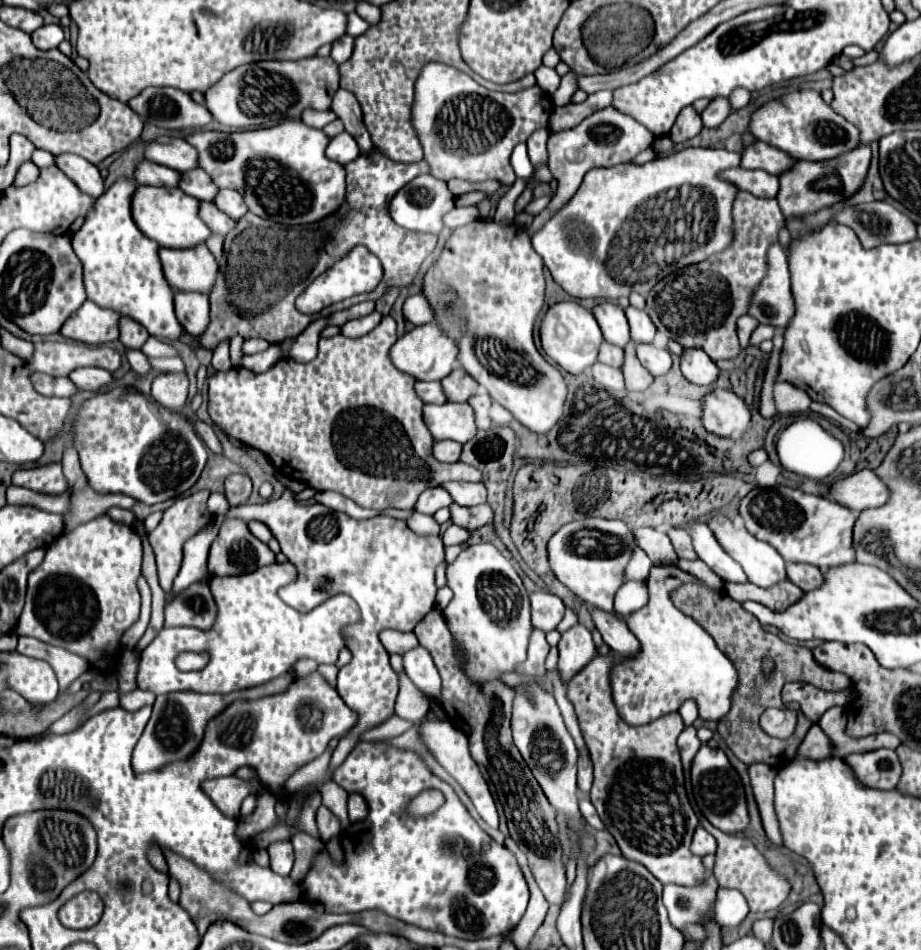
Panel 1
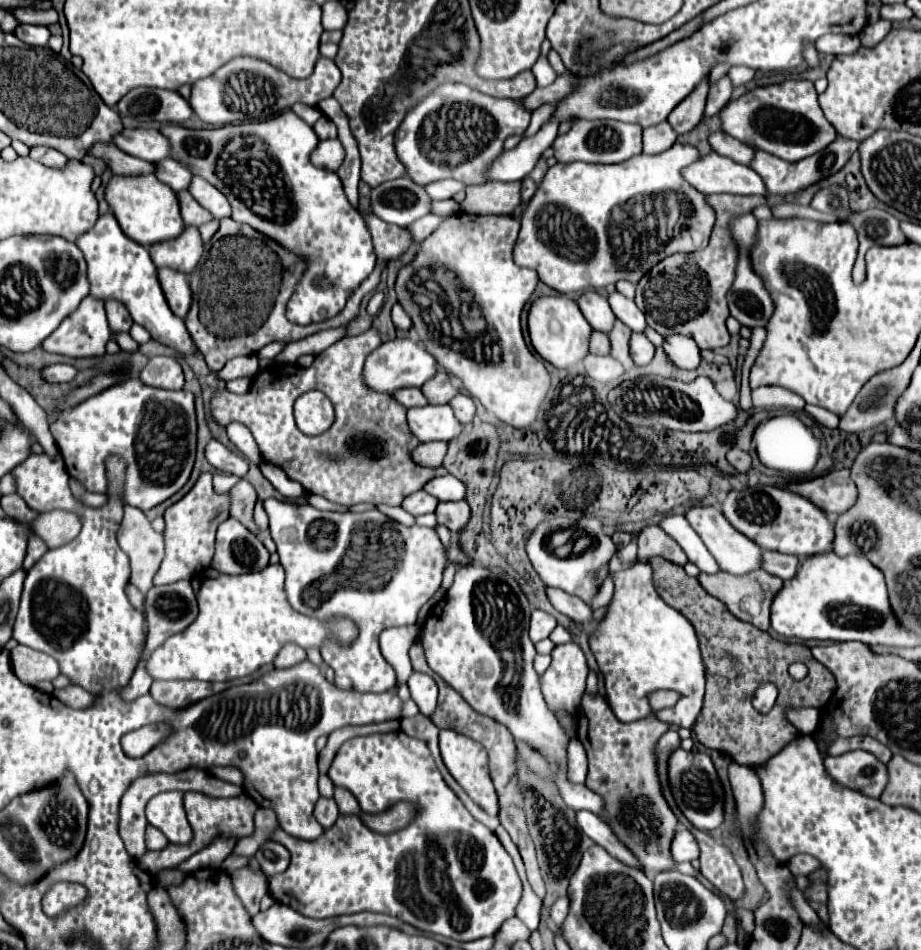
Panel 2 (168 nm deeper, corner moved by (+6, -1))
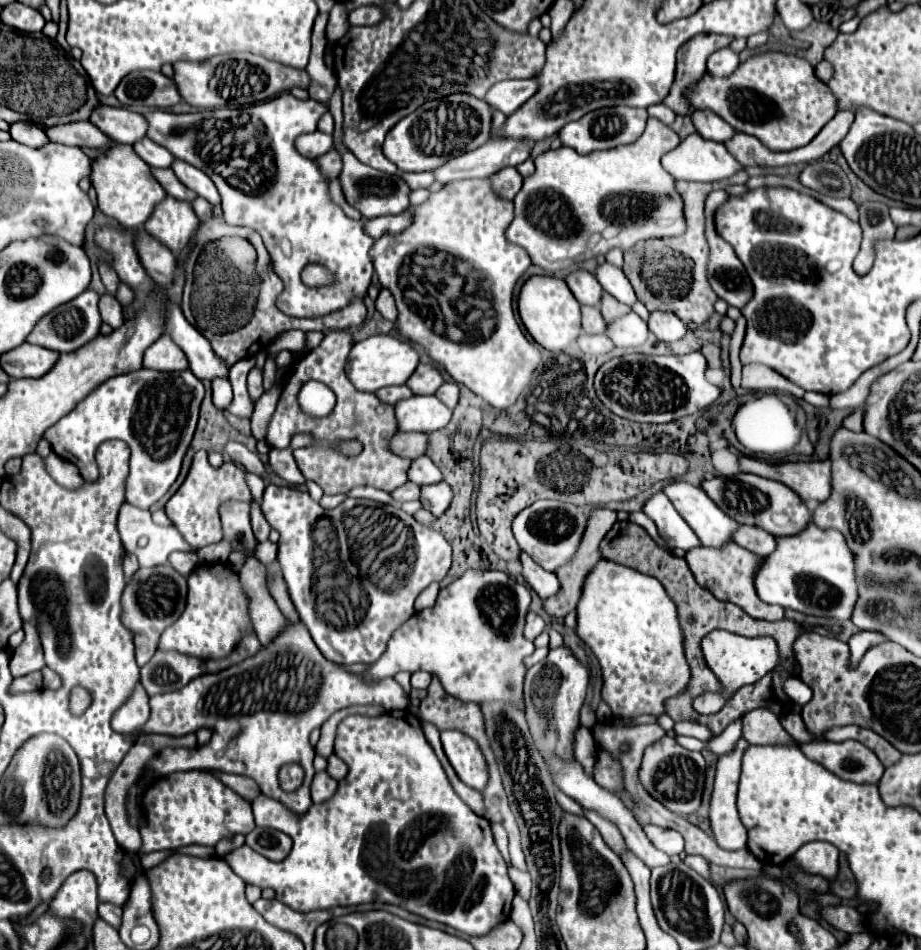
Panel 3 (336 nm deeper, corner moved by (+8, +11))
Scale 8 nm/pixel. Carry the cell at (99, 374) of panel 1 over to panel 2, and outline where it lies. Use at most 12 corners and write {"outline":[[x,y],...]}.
{"outline":[[71,364],[43,368],[49,382],[73,382],[77,368]]}

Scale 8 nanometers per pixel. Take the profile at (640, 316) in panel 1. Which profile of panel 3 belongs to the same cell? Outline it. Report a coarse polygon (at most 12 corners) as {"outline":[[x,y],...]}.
{"outline":[[609,262],[597,266],[603,290],[631,306],[637,300],[631,282]]}

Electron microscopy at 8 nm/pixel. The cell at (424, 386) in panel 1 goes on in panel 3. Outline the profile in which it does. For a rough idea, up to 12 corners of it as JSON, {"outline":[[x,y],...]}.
{"outline":[[389,386],[375,392],[385,404],[411,398],[413,392],[403,386]]}

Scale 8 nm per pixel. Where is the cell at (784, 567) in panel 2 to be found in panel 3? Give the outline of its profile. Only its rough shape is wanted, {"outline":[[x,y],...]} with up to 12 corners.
{"outline":[[739,526],[731,540],[761,558],[775,536],[757,526]]}

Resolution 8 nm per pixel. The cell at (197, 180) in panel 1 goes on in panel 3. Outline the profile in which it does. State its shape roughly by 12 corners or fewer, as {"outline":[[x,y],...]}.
{"outline":[[149,138],[137,140],[133,150],[153,168],[169,168],[169,150]]}

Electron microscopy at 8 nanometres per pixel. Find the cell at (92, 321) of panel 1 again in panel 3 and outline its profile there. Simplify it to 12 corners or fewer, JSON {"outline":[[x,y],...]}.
{"outline":[[85,290],[35,324],[29,344],[59,354],[99,334],[99,296]]}

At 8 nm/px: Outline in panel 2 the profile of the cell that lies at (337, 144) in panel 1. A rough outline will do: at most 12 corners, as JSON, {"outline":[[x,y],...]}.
{"outline":[[337,138],[323,140],[311,162],[339,170],[345,148]]}

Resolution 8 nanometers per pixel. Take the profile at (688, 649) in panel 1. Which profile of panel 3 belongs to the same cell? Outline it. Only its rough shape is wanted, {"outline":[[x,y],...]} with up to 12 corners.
{"outline":[[611,560],[587,574],[577,636],[621,718],[689,684],[677,608]]}

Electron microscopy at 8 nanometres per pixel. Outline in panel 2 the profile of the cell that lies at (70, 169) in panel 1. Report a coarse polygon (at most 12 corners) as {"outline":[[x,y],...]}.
{"outline":[[45,146],[31,148],[33,160],[49,168],[65,168],[69,158]]}

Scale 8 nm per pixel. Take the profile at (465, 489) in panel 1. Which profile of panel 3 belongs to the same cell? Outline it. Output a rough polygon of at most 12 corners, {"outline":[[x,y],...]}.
{"outline":[[419,456],[411,462],[411,482],[437,484],[443,480],[439,468]]}

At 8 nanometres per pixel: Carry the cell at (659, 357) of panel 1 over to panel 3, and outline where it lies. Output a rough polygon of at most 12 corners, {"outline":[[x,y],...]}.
{"outline":[[635,312],[607,324],[615,346],[641,346],[649,328]]}

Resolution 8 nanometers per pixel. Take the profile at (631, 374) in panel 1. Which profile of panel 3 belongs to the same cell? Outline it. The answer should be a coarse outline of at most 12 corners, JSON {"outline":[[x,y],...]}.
{"outline":[[611,294],[601,296],[601,314],[605,322],[631,312]]}

